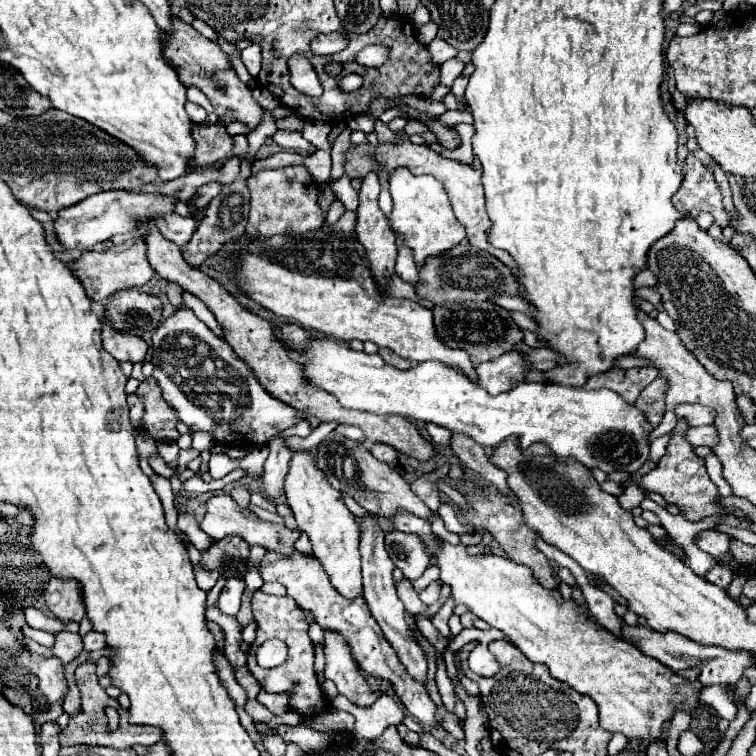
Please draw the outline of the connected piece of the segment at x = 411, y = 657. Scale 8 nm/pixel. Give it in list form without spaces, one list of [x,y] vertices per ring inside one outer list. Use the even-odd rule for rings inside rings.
[[[363,519],[361,529],[363,529],[363,535],[361,535],[359,549],[361,549],[361,561],[363,561],[363,595],[365,595],[365,601],[371,609],[371,615],[379,623],[385,639],[397,651],[397,657],[401,657],[401,663],[405,665],[407,673],[415,681],[419,681],[423,687],[427,687],[427,657],[421,651],[421,647],[417,645],[417,641],[415,641],[415,637],[413,637],[413,633],[405,621],[405,607],[395,593],[395,581],[391,577],[395,565],[385,551],[385,541],[383,541],[385,533],[371,519]]]

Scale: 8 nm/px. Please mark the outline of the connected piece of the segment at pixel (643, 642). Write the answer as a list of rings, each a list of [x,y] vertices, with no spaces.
[[[625,625],[623,627],[623,635],[627,641],[633,641],[645,655],[661,661],[663,665],[667,665],[669,669],[683,671],[689,667],[697,667],[699,669],[699,683],[705,685],[735,685],[737,681],[743,677],[743,671],[753,667],[753,659],[749,659],[749,655],[745,655],[745,651],[725,651],[723,647],[701,647],[699,643],[693,643],[691,639],[685,639],[683,635],[677,635],[675,631],[665,631],[665,635],[661,635],[659,631],[651,631],[647,625]]]

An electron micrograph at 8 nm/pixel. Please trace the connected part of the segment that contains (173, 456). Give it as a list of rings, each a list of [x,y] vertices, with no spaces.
[[[173,441],[157,442],[159,455],[167,462],[171,463],[177,461],[179,455],[179,447]]]

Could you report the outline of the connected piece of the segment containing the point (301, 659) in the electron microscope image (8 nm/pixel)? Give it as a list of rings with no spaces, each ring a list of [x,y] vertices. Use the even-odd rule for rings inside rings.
[[[255,591],[253,593],[253,599],[251,599],[251,607],[253,607],[253,615],[255,615],[255,621],[259,625],[257,629],[257,639],[253,641],[253,645],[249,647],[247,655],[247,667],[251,669],[253,677],[259,681],[259,685],[265,689],[265,691],[287,691],[291,689],[293,683],[297,683],[295,687],[295,693],[291,697],[291,707],[303,715],[315,715],[315,713],[321,713],[325,709],[325,699],[323,699],[323,691],[317,683],[317,675],[313,671],[313,661],[315,661],[315,645],[309,637],[309,627],[315,623],[313,615],[309,615],[309,611],[297,607],[297,603],[293,603],[293,599],[289,595],[285,597],[277,597],[277,595],[265,595],[263,591]],[[267,639],[283,639],[287,649],[289,649],[289,657],[283,665],[279,667],[271,667],[271,669],[265,669],[265,667],[259,667],[257,665],[257,649],[259,645],[263,645]]]

